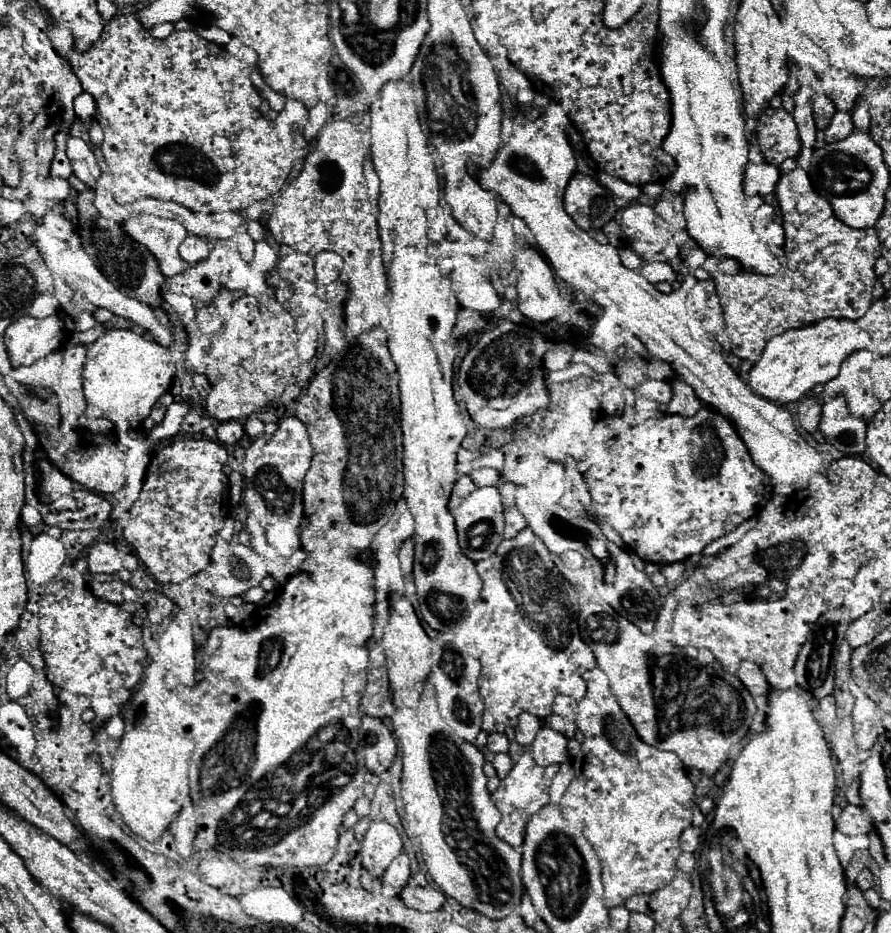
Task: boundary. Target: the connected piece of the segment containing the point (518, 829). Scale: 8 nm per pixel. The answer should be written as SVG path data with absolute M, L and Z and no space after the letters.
M524 752L518 762L512 766L512 770L502 778L502 784L496 792L492 792L492 798L496 802L496 806L500 808L502 812L502 822L498 824L496 828L496 834L506 840L510 846L518 848L522 844L522 838L524 838L524 828L526 828L526 822L528 818L538 810L542 808L544 804L548 804L548 786L550 786L550 780L544 776L542 768L532 760L532 756L528 752Z

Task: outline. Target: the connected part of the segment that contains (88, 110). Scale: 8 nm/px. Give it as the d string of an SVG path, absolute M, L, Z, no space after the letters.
M82 92L82 94L76 96L76 100L74 100L74 110L76 110L76 116L78 116L78 118L82 118L84 122L88 122L88 120L94 116L94 112L96 112L96 108L94 108L94 98L92 98L90 94Z

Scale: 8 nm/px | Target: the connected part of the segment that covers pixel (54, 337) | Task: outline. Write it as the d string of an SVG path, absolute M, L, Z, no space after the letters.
M22 316L6 328L6 350L12 366L32 364L60 348L62 322L58 316L42 320Z

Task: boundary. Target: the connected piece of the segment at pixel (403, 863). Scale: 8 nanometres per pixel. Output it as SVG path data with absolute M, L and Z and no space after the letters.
M400 854L390 862L388 870L382 876L382 882L400 892L406 886L408 878L410 878L410 860L408 860L406 854Z

